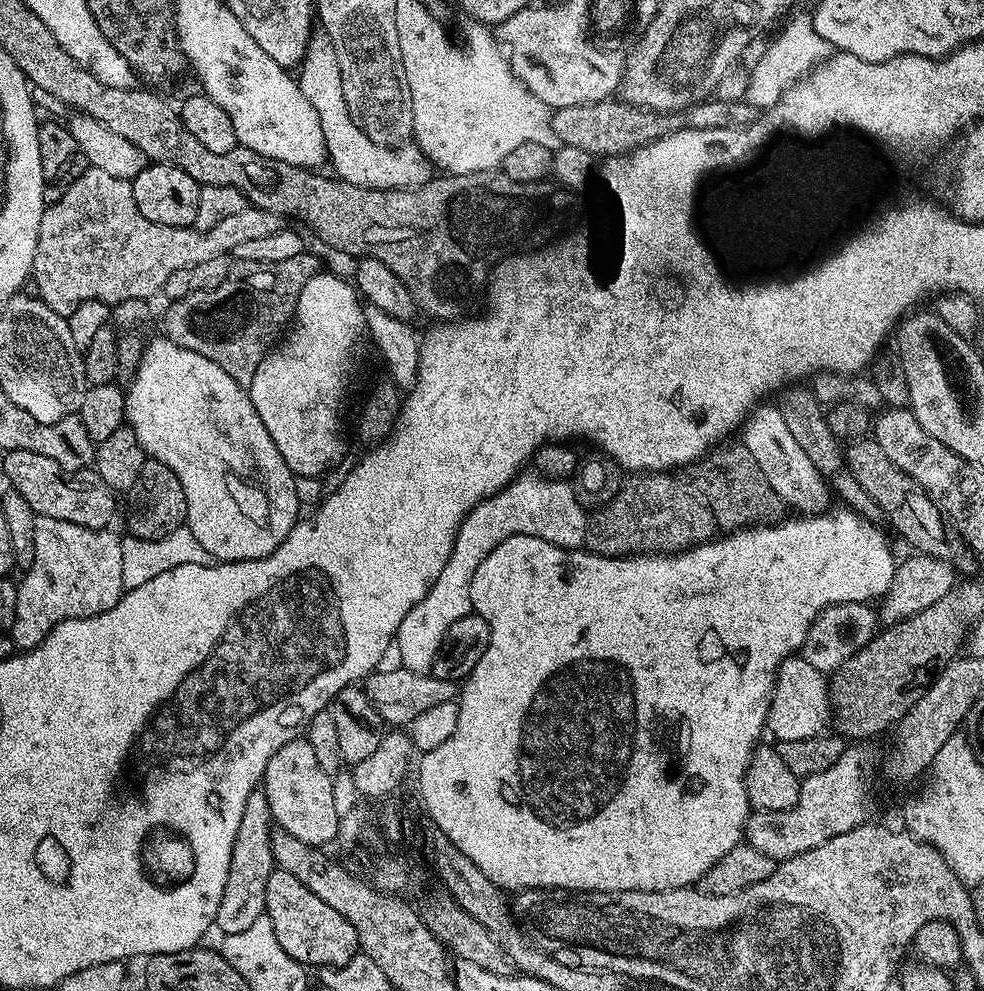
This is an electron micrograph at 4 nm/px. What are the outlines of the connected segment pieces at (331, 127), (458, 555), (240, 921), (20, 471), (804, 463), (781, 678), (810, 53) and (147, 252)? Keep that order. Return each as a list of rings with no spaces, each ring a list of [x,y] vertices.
[[[322,30],[313,31],[308,40],[306,54],[298,68],[302,94],[310,98],[310,106],[318,110],[318,122],[322,122],[322,134],[328,147],[328,160],[339,179],[363,188],[419,188],[433,179],[434,171],[428,160],[413,146],[383,148],[378,146],[352,120],[342,94],[342,78],[338,70],[338,58],[334,54],[334,42]]]
[[[521,474],[510,481],[498,494],[476,504],[462,522],[456,535],[450,558],[442,566],[442,574],[430,586],[426,598],[402,618],[394,637],[394,652],[400,655],[399,667],[411,672],[431,673],[432,663],[446,638],[446,630],[458,618],[472,612],[470,582],[482,558],[511,536],[540,536],[546,542],[563,548],[584,548],[588,533],[589,513],[581,504],[579,495],[568,480],[551,480],[539,474]]]
[[[262,788],[250,792],[231,852],[230,874],[218,906],[215,927],[221,935],[246,932],[257,918],[265,915],[266,883],[276,867],[273,862],[272,823],[269,800]]]
[[[14,450],[4,452],[4,476],[9,480],[11,491],[22,494],[26,502],[36,511],[37,516],[46,518],[58,518],[61,522],[74,522],[74,526],[86,526],[87,528],[108,528],[111,520],[116,516],[117,493],[113,492],[106,482],[95,470],[85,470],[82,472],[68,472],[54,458],[42,458],[42,454],[34,454],[30,450]]]
[[[762,402],[754,406],[745,419],[740,435],[750,454],[754,454],[754,460],[762,469],[771,489],[778,494],[780,500],[790,508],[806,513],[819,513],[828,502],[830,490],[827,481],[811,463],[801,445],[791,435],[779,405],[772,402]]]
[[[793,654],[780,663],[780,671],[776,677],[776,688],[772,691],[772,704],[768,708],[767,731],[772,732],[771,739],[776,742],[798,742],[811,736],[819,736],[829,726],[834,716],[832,698],[829,695],[829,677],[825,673],[814,670],[810,662],[803,660],[799,654]]]
[[[809,15],[790,21],[778,36],[765,48],[758,62],[753,66],[744,88],[743,101],[749,107],[758,106],[760,110],[775,107],[781,94],[804,75],[812,71],[817,64],[824,63],[834,54],[832,44],[826,42],[814,30]]]
[[[88,167],[70,187],[64,189],[62,198],[45,207],[38,226],[38,246],[30,280],[36,283],[34,292],[40,301],[66,318],[87,300],[97,300],[109,306],[127,299],[149,300],[154,293],[163,289],[166,278],[170,278],[174,270],[182,270],[182,266],[198,266],[198,262],[210,262],[210,258],[228,256],[235,253],[242,242],[264,238],[266,234],[280,231],[281,227],[282,220],[277,213],[251,206],[218,222],[218,226],[208,232],[200,232],[194,226],[179,228],[155,224],[142,215],[142,210],[138,210],[131,180],[113,178],[102,170]]]

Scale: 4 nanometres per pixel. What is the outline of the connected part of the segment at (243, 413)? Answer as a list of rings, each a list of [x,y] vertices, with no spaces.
[[[153,338],[142,354],[137,372],[126,385],[124,419],[127,427],[138,434],[145,457],[170,466],[170,470],[178,474],[182,494],[186,494],[186,527],[198,542],[202,542],[213,561],[266,558],[282,546],[292,527],[301,519],[296,477],[290,466],[286,466],[282,454],[278,454],[274,438],[270,438],[266,426],[262,426],[262,418],[258,418],[258,410],[254,410],[247,387],[234,382],[234,378],[230,378],[222,366],[210,362],[210,358],[186,350],[173,340]]]

